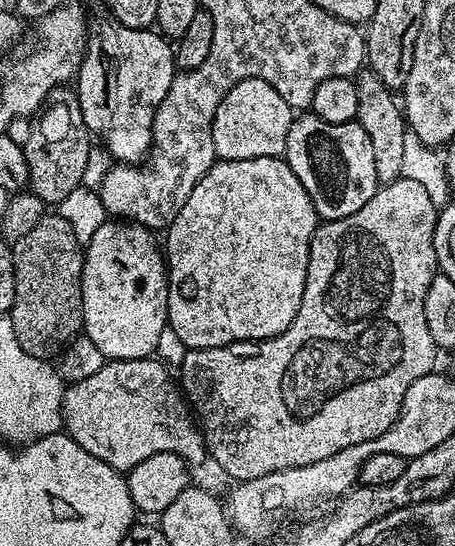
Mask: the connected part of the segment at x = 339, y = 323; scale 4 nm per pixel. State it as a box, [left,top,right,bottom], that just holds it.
[180,177,439,482]

